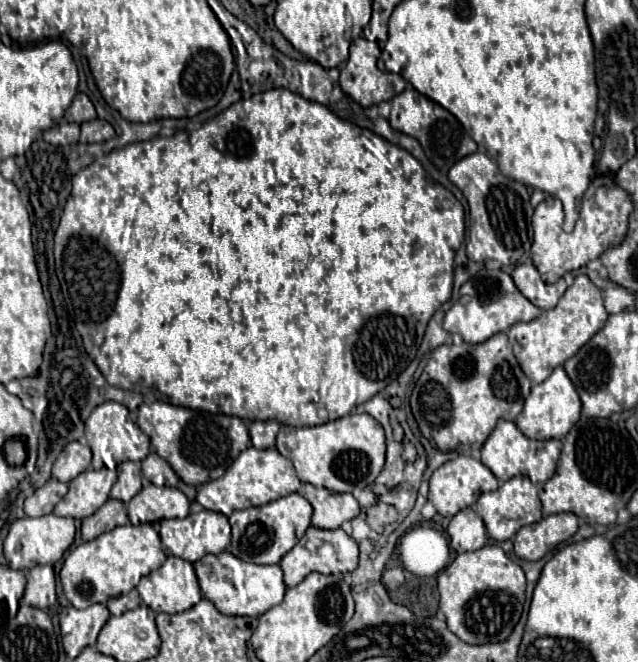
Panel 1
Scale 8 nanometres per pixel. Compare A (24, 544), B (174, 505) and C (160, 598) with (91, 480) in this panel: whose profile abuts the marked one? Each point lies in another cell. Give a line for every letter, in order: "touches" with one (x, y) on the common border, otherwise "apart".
A: touches (63, 516)
B: apart
C: apart

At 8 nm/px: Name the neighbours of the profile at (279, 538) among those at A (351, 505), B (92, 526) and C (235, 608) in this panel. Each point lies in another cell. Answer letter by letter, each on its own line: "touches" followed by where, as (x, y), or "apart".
A: touches (309, 504)
B: apart
C: touches (249, 561)

